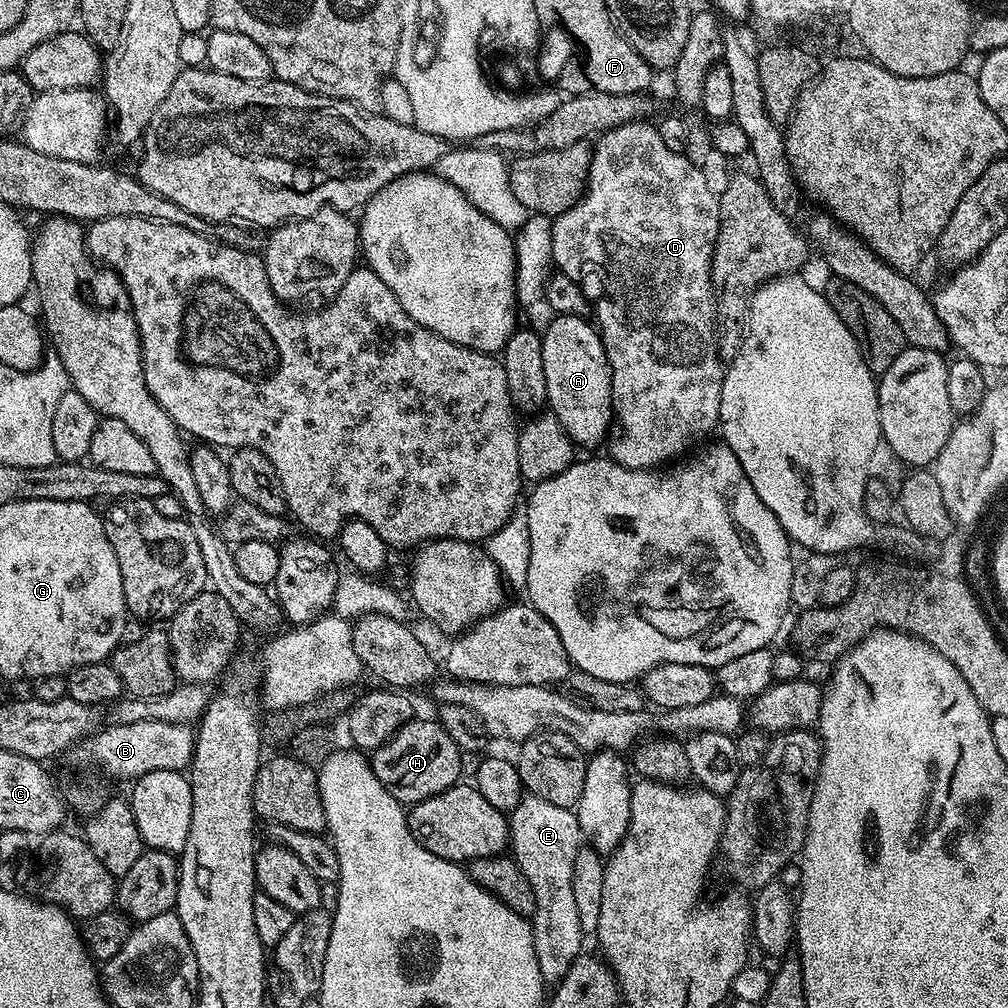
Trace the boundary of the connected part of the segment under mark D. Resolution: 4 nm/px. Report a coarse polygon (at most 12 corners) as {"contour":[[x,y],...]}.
{"contour":[[655,123],[552,220],[612,368],[611,459],[720,419],[718,192]]}

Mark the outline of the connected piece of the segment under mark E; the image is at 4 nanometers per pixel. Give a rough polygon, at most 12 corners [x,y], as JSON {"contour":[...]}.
{"contour":[[528,794],[510,852],[536,909],[538,970],[560,983],[586,934],[574,902],[571,808]]}

